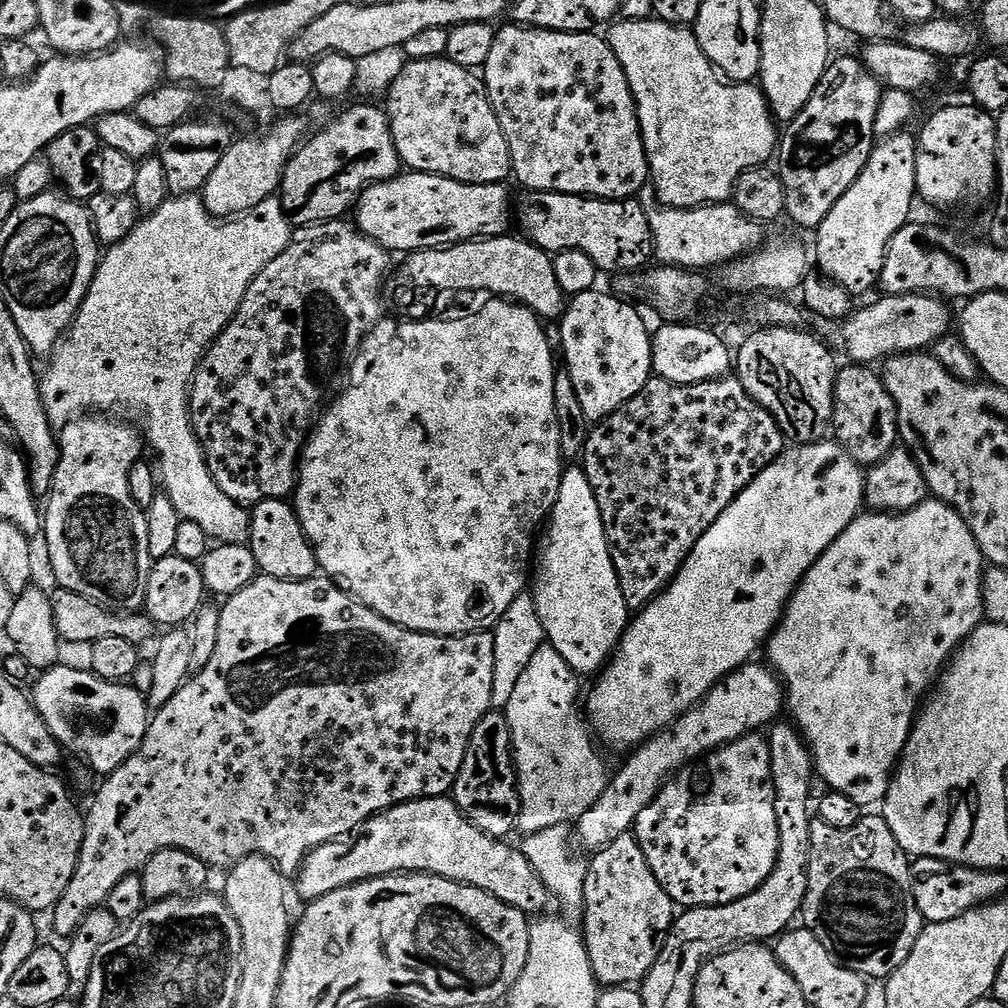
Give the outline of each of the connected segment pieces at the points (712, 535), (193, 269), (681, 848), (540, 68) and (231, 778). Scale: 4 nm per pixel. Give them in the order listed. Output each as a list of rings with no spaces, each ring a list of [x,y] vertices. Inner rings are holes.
[[[835,442],[788,446],[781,452],[780,458],[775,464],[762,470],[762,474],[758,474],[754,478],[754,482],[742,490],[742,494],[738,494],[735,502],[716,519],[714,526],[710,526],[710,530],[706,530],[706,534],[702,534],[702,538],[698,538],[694,550],[686,558],[686,562],[678,570],[678,574],[669,582],[668,587],[629,619],[628,629],[624,631],[624,636],[620,639],[620,644],[615,652],[612,653],[611,660],[595,677],[594,683],[596,685],[593,686],[592,693],[589,696],[587,693],[586,696],[586,720],[591,731],[595,733],[599,743],[605,749],[628,748],[627,750],[635,750],[639,748],[645,740],[663,732],[683,712],[690,711],[691,708],[700,703],[704,699],[704,695],[718,681],[726,679],[734,669],[749,663],[755,657],[752,655],[759,648],[761,651],[767,645],[769,636],[780,625],[780,620],[784,616],[784,609],[787,608],[794,590],[802,582],[802,578],[810,570],[810,566],[814,566],[814,562],[818,562],[821,554],[832,545],[834,538],[838,538],[838,534],[842,534],[842,530],[846,530],[846,526],[850,526],[850,522],[861,515],[864,504],[865,475],[865,469],[856,464],[854,458],[850,458],[850,454],[846,454],[846,450]]]
[[[184,194],[179,198],[170,198],[165,202],[162,207],[159,208],[154,213],[145,215],[143,219],[141,219],[140,223],[136,225],[134,231],[132,231],[129,236],[126,237],[122,242],[118,242],[117,244],[111,245],[103,253],[100,266],[97,268],[96,273],[94,274],[94,278],[90,282],[90,290],[86,294],[86,298],[82,302],[82,306],[78,310],[78,314],[76,315],[76,321],[72,324],[72,327],[68,329],[63,341],[56,345],[55,352],[51,353],[50,359],[47,361],[48,369],[43,369],[42,375],[39,377],[40,381],[40,397],[44,400],[44,408],[48,411],[48,419],[52,421],[53,425],[57,429],[63,430],[65,426],[68,425],[69,420],[73,418],[83,417],[85,414],[120,414],[116,412],[125,412],[128,416],[137,416],[138,419],[144,423],[144,428],[142,427],[143,435],[146,437],[146,444],[153,448],[156,451],[156,460],[155,463],[158,465],[158,476],[162,481],[163,491],[170,498],[170,502],[174,502],[174,510],[178,510],[178,514],[180,515],[181,520],[189,520],[190,522],[194,522],[198,526],[202,526],[202,530],[206,530],[206,534],[213,541],[219,542],[221,544],[243,544],[247,541],[248,538],[248,521],[250,519],[250,512],[247,507],[241,506],[233,502],[230,498],[226,498],[226,494],[222,494],[222,490],[218,490],[218,482],[214,482],[214,478],[210,474],[210,470],[208,469],[208,463],[206,462],[206,458],[204,457],[204,448],[200,445],[199,438],[196,437],[196,431],[192,428],[192,411],[188,408],[188,401],[190,399],[190,385],[192,382],[193,376],[196,375],[196,368],[200,365],[201,358],[204,357],[204,353],[208,351],[208,348],[215,340],[218,338],[218,334],[222,334],[222,330],[225,326],[227,326],[230,321],[234,318],[234,314],[238,310],[238,306],[242,302],[242,298],[246,298],[246,290],[250,290],[250,282],[254,282],[254,278],[258,278],[258,274],[262,270],[266,270],[266,266],[270,266],[270,262],[274,262],[274,258],[278,258],[278,254],[282,254],[282,250],[286,250],[286,246],[292,243],[292,233],[294,231],[293,225],[290,223],[288,216],[284,213],[284,205],[281,203],[279,199],[273,198],[271,200],[263,200],[262,202],[258,202],[258,206],[254,206],[254,210],[250,210],[249,212],[245,212],[243,216],[238,216],[235,218],[224,218],[217,219],[215,216],[211,216],[210,213],[206,210],[206,206],[204,205],[203,199],[199,195],[196,194]]]
[[[763,735],[743,736],[741,740],[725,744],[724,747],[707,753],[702,762],[695,765],[695,768],[696,772],[691,772],[693,769],[685,766],[675,773],[661,788],[659,794],[654,798],[654,802],[650,802],[650,806],[646,806],[646,810],[642,810],[642,814],[638,814],[634,829],[638,846],[642,846],[642,854],[646,854],[646,862],[650,862],[650,870],[654,870],[654,878],[658,878],[658,882],[666,890],[666,894],[670,894],[673,904],[681,909],[738,902],[743,896],[748,896],[754,890],[758,890],[758,886],[762,886],[762,882],[766,882],[766,878],[770,878],[776,865],[779,848],[778,818],[774,814],[774,786],[770,770],[770,750],[768,749],[768,741]]]
[[[511,22],[505,24],[505,28],[501,27],[496,33],[490,58],[486,58],[482,69],[482,79],[488,88],[488,97],[494,106],[498,126],[502,126],[502,134],[506,134],[512,159],[512,176],[521,184],[519,187],[529,192],[561,192],[567,196],[590,196],[598,200],[630,200],[639,197],[641,190],[650,180],[648,155],[640,133],[640,119],[636,113],[630,82],[622,70],[622,62],[618,62],[607,39],[603,35],[590,32],[559,32],[545,28],[524,28]]]
[[[263,574],[257,576],[254,582],[250,582],[250,586],[246,586],[246,590],[238,590],[238,594],[229,596],[223,601],[222,607],[220,608],[220,621],[218,622],[218,647],[214,650],[214,655],[210,657],[210,663],[207,664],[206,670],[195,673],[195,675],[180,687],[178,694],[174,694],[174,698],[170,698],[170,702],[166,702],[160,708],[155,709],[154,715],[148,721],[146,738],[142,742],[142,746],[125,764],[118,766],[118,770],[107,773],[103,777],[104,785],[97,790],[96,797],[92,800],[92,805],[86,808],[84,841],[82,842],[82,850],[78,858],[76,873],[74,874],[74,878],[70,878],[70,886],[66,886],[62,898],[58,901],[54,911],[51,913],[51,916],[53,915],[52,924],[56,927],[57,934],[64,936],[63,938],[71,937],[76,929],[84,923],[89,914],[95,912],[97,908],[102,908],[107,905],[114,886],[118,886],[118,882],[122,882],[127,876],[139,873],[147,860],[154,854],[158,854],[158,850],[166,850],[167,848],[186,850],[190,854],[197,856],[199,860],[208,865],[209,869],[212,870],[216,870],[216,868],[230,870],[235,864],[242,862],[242,858],[265,856],[266,858],[270,858],[278,866],[278,870],[283,876],[292,878],[299,873],[301,866],[304,865],[304,859],[315,848],[322,846],[326,842],[339,840],[341,836],[350,834],[358,826],[362,826],[362,822],[366,822],[370,817],[375,816],[377,812],[384,812],[388,808],[405,804],[411,800],[426,800],[429,796],[448,796],[453,789],[453,784],[458,778],[458,772],[462,767],[471,734],[474,732],[474,728],[478,726],[479,720],[492,708],[493,690],[494,638],[492,637],[491,631],[468,632],[465,636],[431,636],[425,632],[411,632],[394,622],[390,622],[386,618],[382,618],[374,610],[367,608],[366,605],[359,604],[353,596],[348,595],[336,583],[327,578],[279,580],[278,578],[270,578]]]

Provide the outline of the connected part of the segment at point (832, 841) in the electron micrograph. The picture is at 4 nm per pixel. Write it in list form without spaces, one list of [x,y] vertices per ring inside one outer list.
[[[861,815],[858,826],[852,826],[850,830],[834,830],[834,826],[826,826],[826,822],[813,819],[810,882],[802,909],[803,927],[814,933],[818,942],[830,950],[839,964],[860,976],[876,982],[892,976],[894,970],[910,958],[910,950],[914,950],[914,942],[918,942],[926,923],[914,902],[911,863],[913,861],[898,838],[894,838],[883,815]]]

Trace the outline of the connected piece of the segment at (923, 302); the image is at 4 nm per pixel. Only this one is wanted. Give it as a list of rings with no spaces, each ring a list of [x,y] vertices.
[[[913,294],[911,296],[881,295],[879,299],[874,301],[869,308],[864,308],[861,312],[853,311],[847,318],[839,321],[838,327],[840,329],[836,332],[836,340],[840,343],[841,350],[849,356],[847,358],[849,361],[872,366],[875,365],[875,360],[884,362],[901,354],[920,354],[931,349],[932,345],[953,331],[954,312],[951,312],[944,305],[947,303],[943,299],[931,294]]]

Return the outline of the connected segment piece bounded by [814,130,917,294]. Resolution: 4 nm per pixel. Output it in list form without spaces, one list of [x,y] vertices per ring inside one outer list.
[[[901,130],[875,145],[862,174],[815,229],[819,271],[849,294],[868,292],[879,285],[886,250],[894,234],[913,219],[912,196],[914,200],[917,195],[917,137],[910,133]]]

